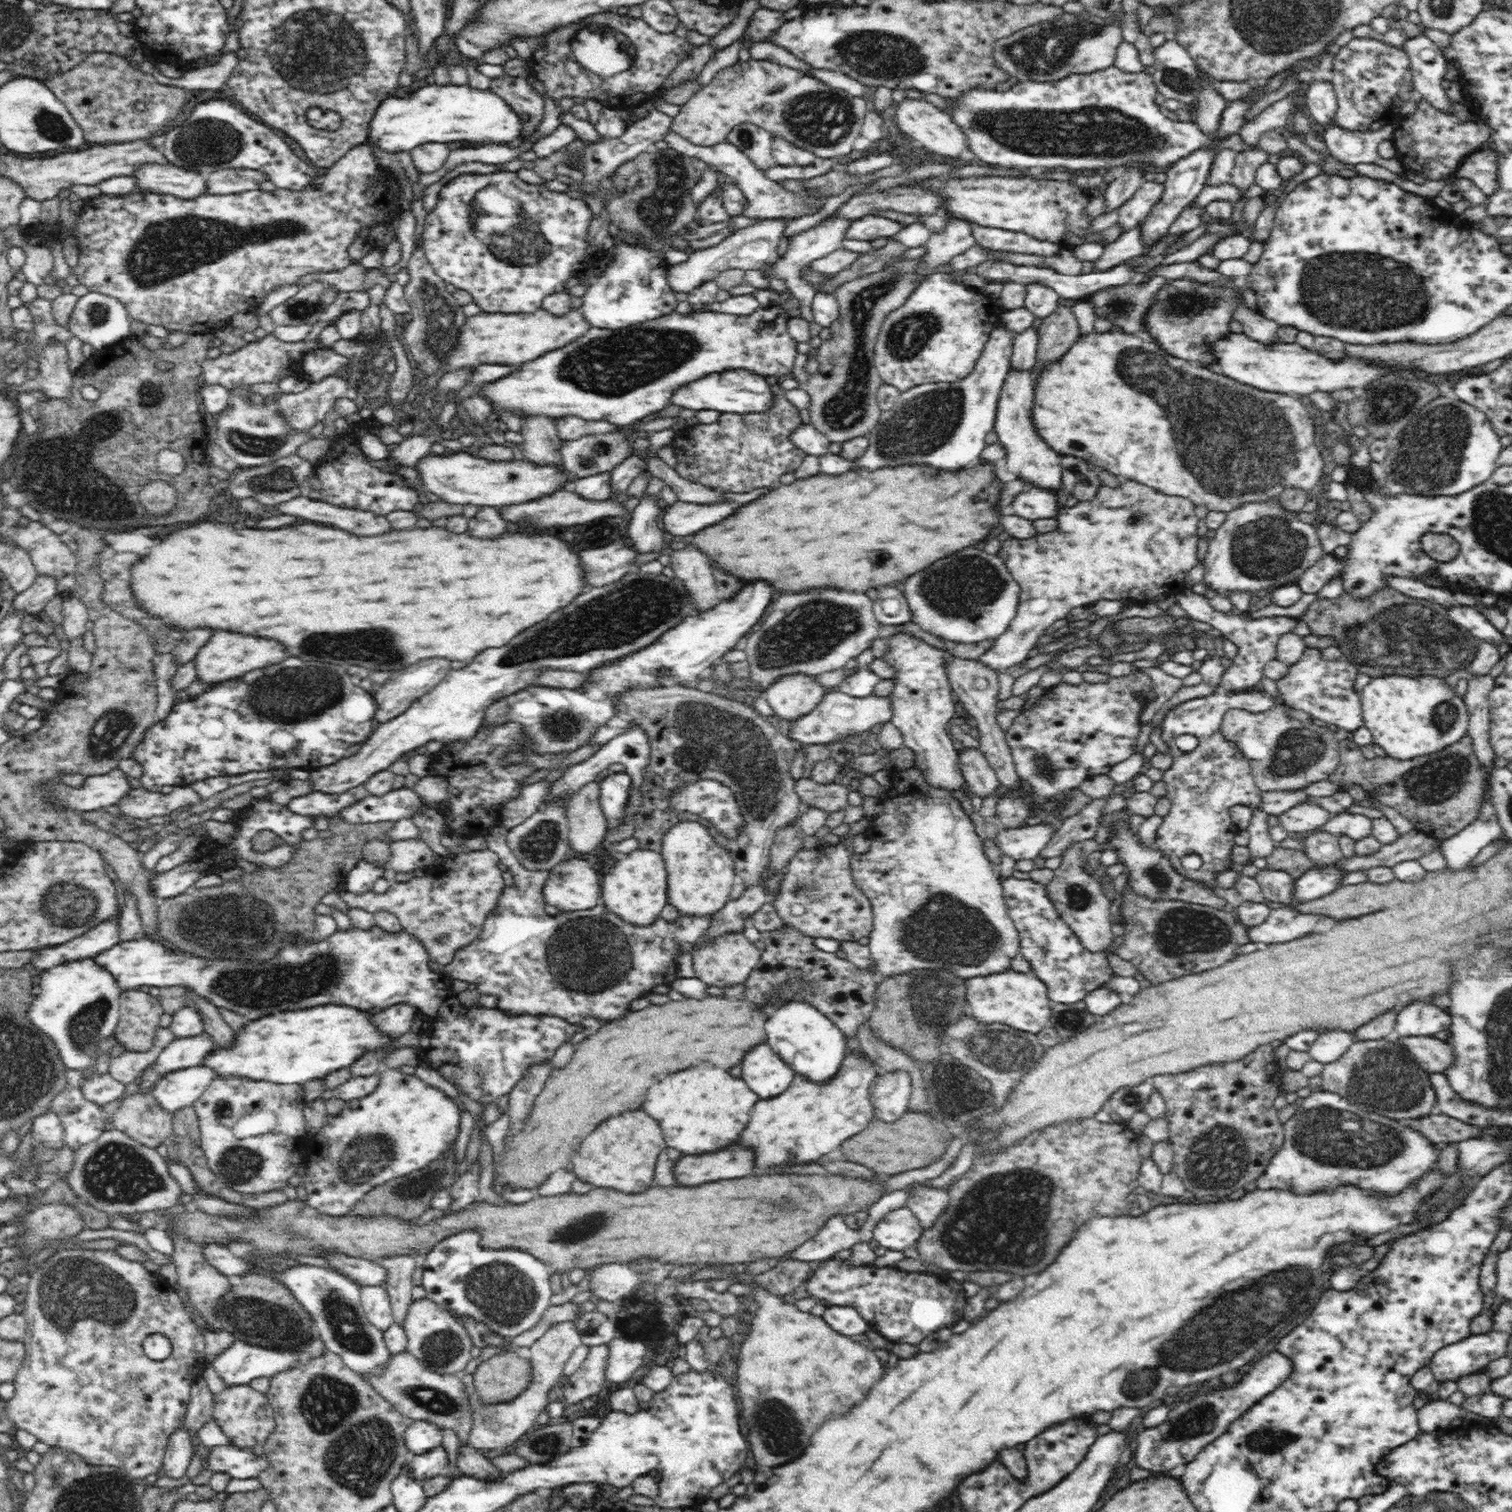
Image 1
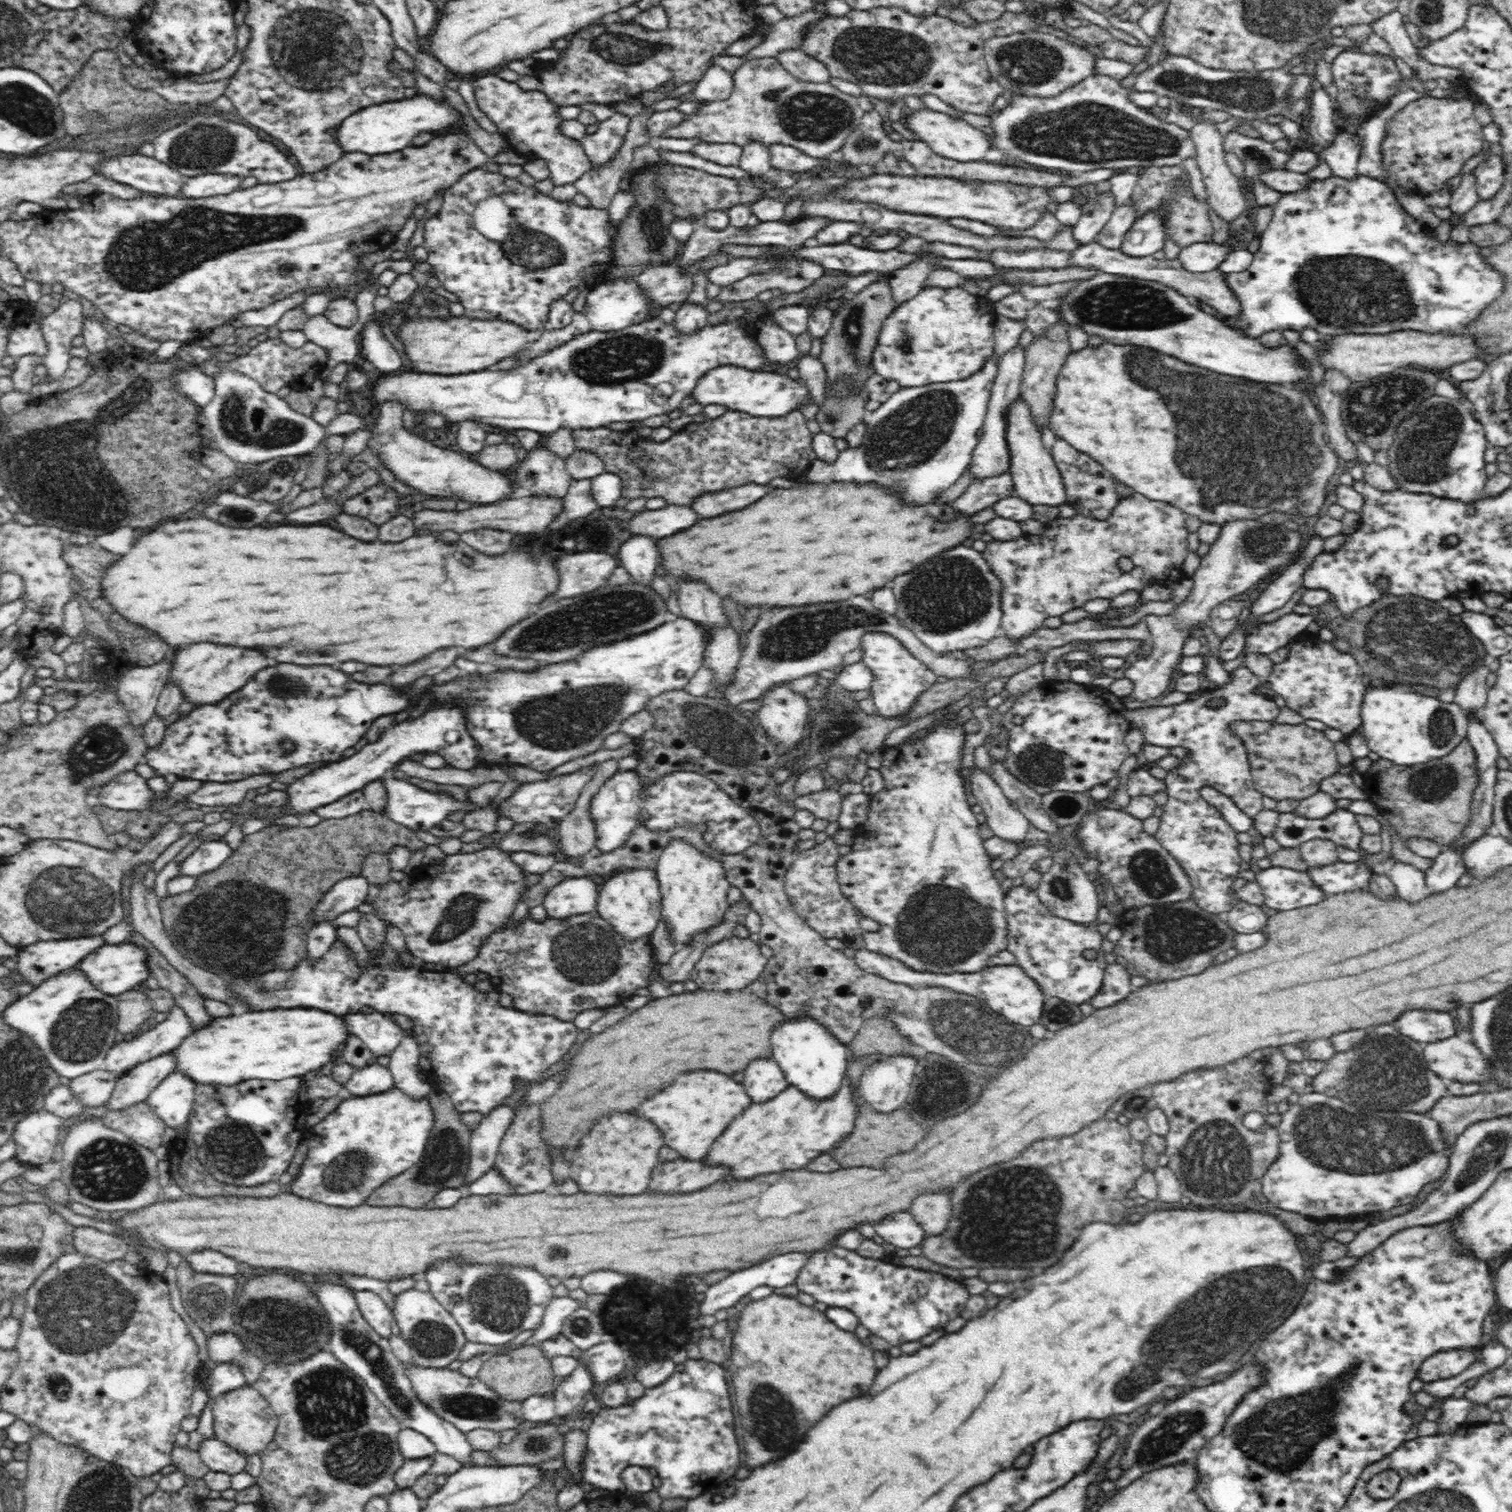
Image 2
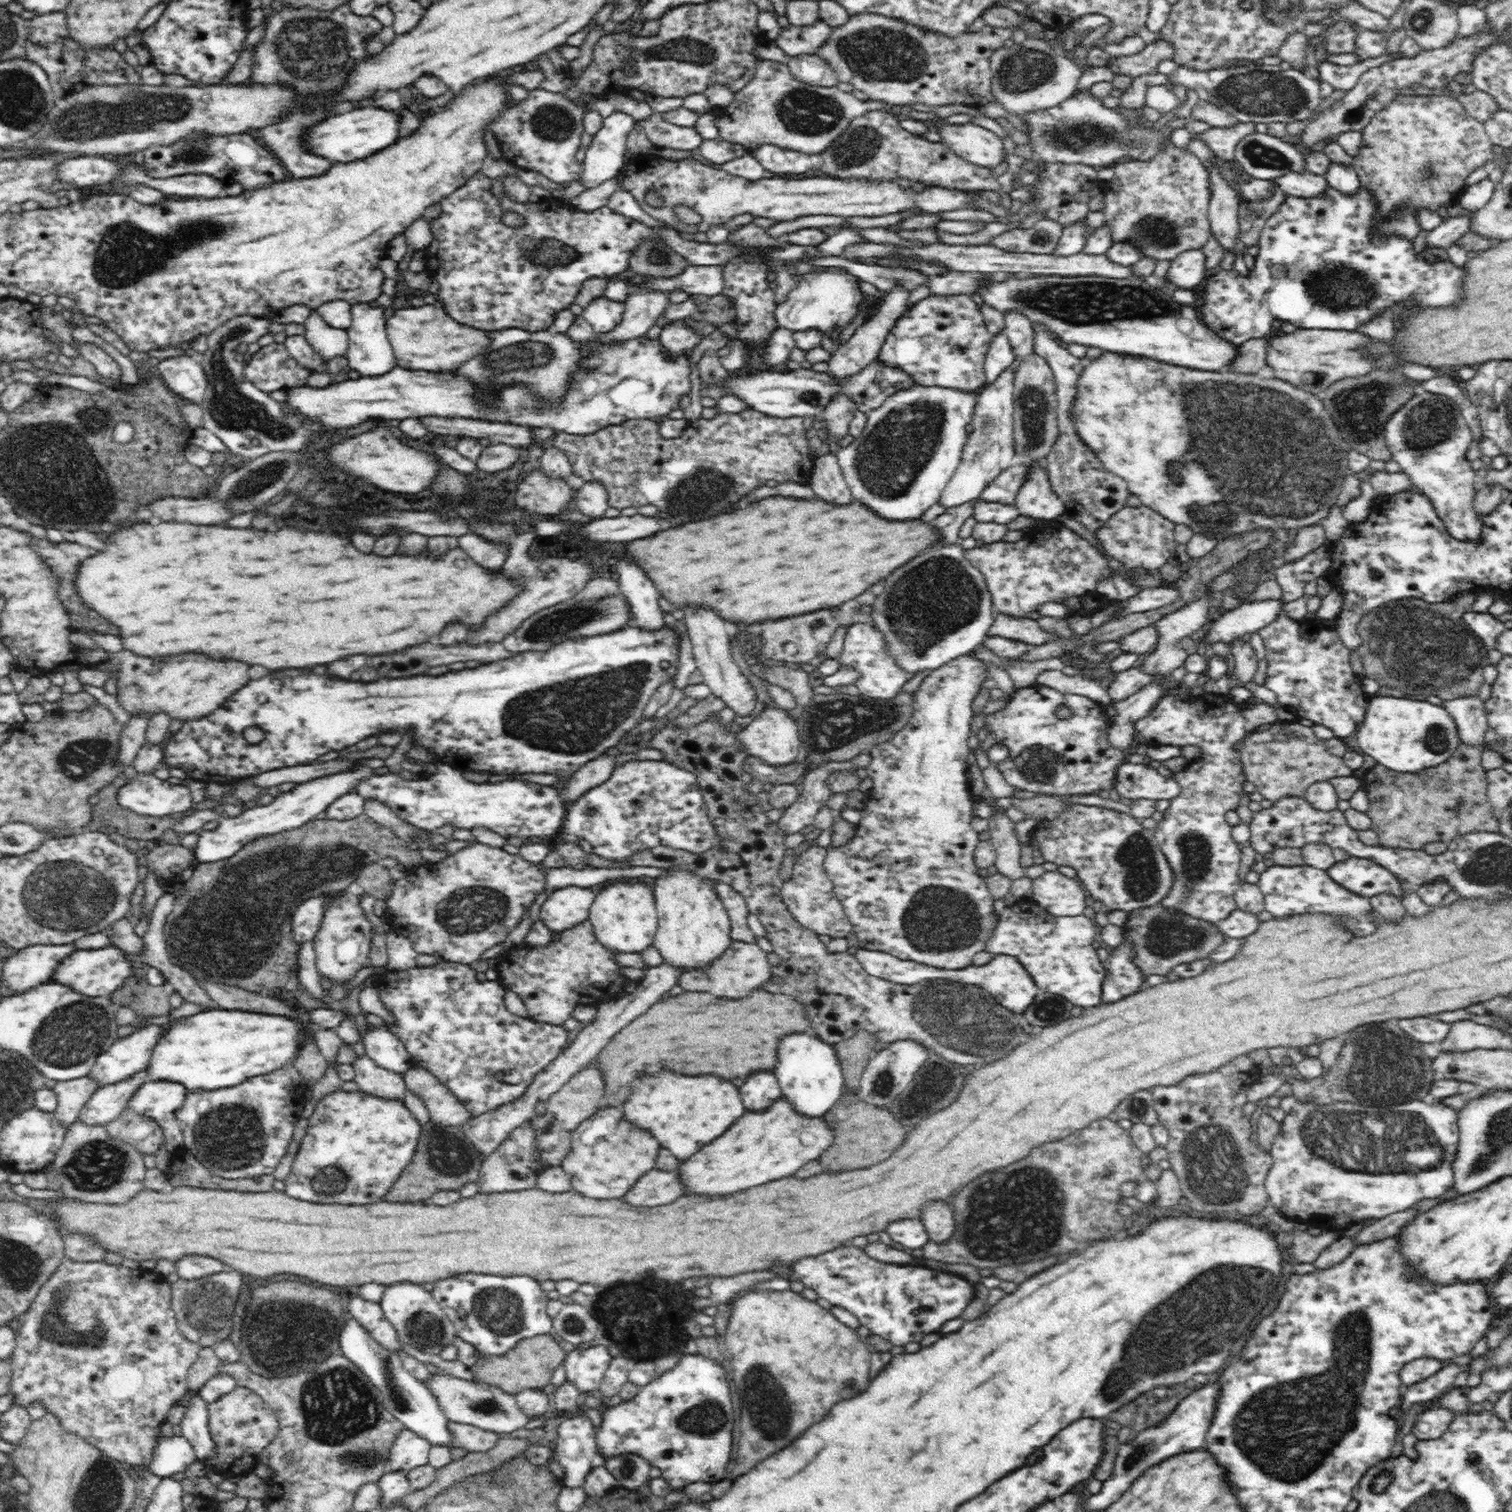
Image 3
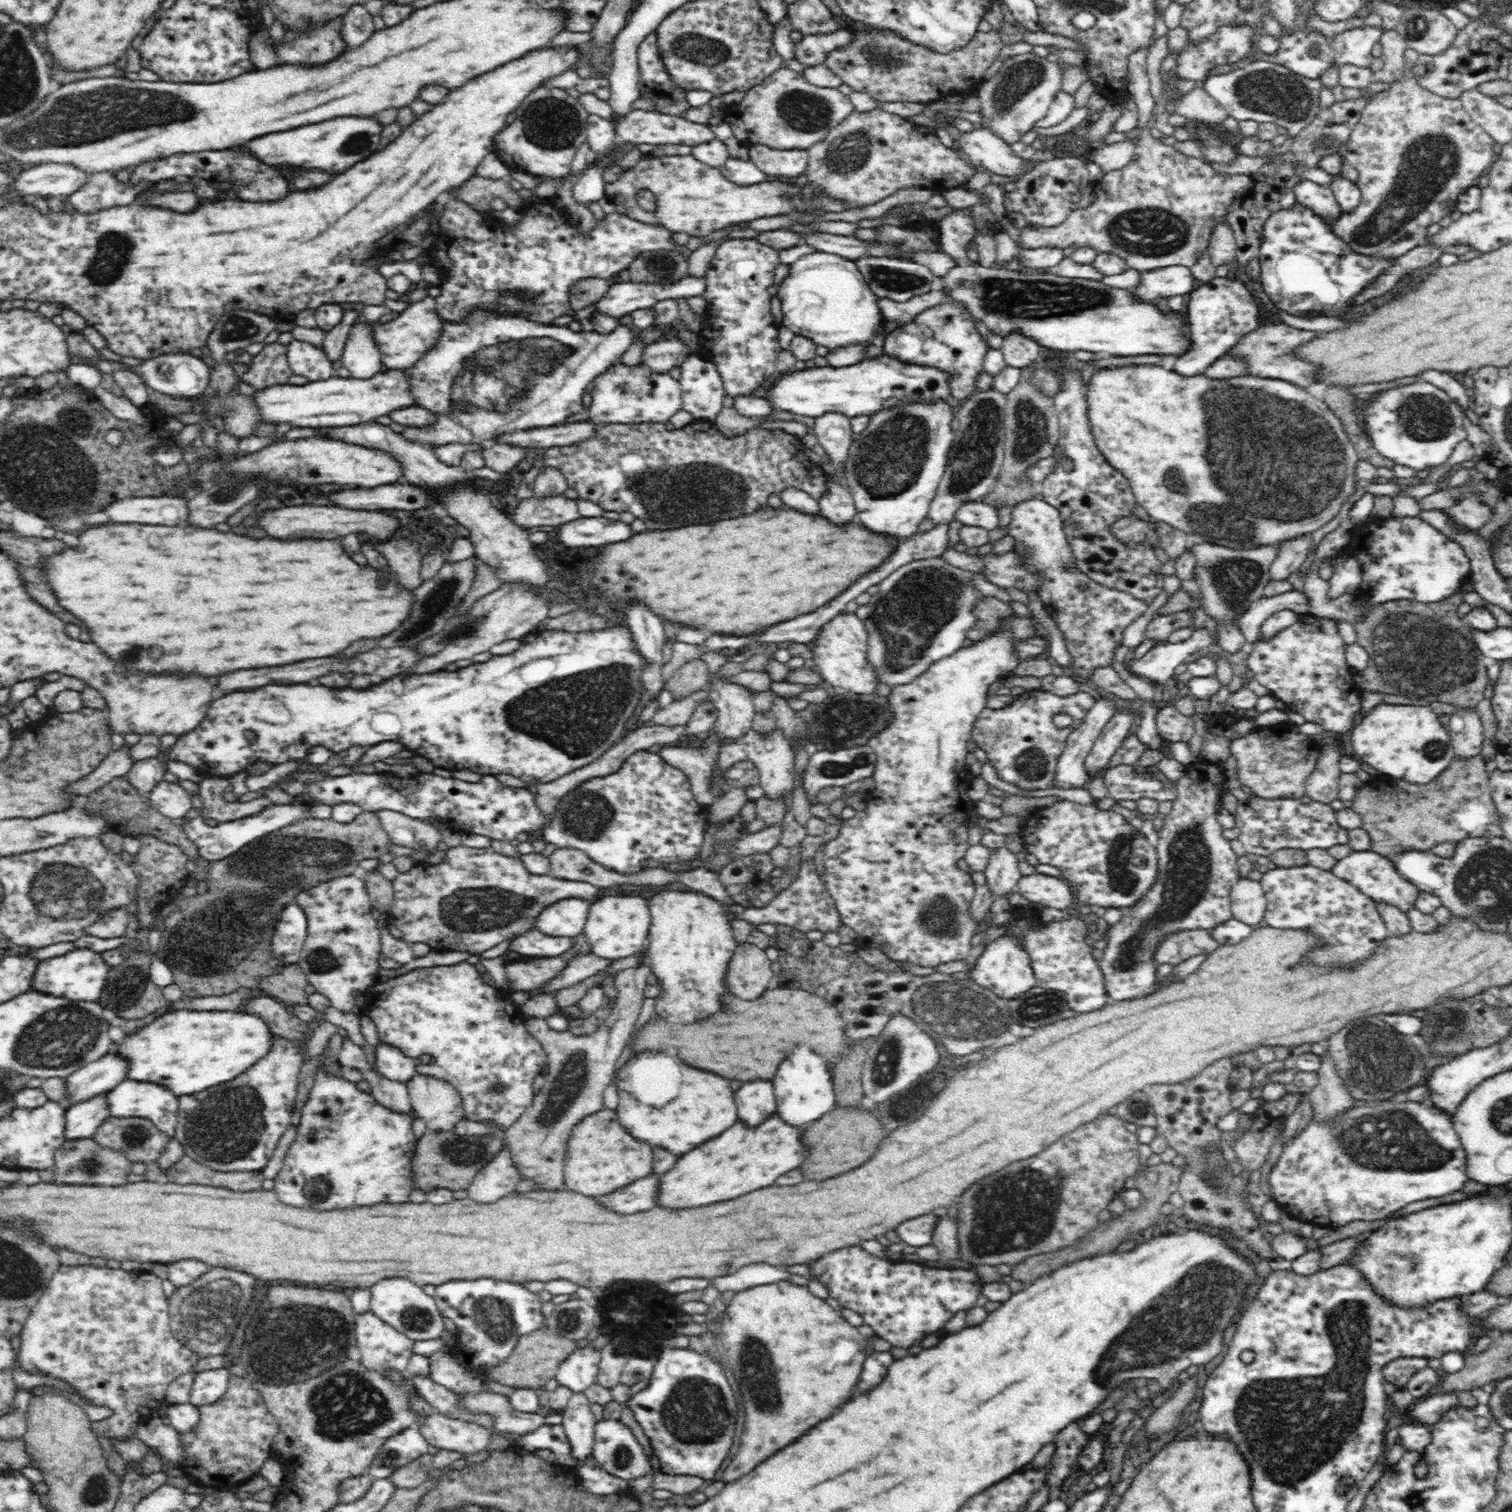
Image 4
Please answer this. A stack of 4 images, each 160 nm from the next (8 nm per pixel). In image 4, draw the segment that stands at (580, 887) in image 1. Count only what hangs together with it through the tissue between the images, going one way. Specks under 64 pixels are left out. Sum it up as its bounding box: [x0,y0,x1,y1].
[535,899,590,937]

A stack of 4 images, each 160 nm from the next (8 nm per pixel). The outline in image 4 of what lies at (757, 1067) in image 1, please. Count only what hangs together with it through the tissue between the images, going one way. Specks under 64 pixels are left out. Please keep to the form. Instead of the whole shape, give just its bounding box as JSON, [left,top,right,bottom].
[736,1080,776,1126]

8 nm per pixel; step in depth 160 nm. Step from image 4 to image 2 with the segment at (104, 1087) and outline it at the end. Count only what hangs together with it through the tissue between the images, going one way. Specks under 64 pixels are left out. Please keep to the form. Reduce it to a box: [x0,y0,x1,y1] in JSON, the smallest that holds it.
[103,1004,195,1076]

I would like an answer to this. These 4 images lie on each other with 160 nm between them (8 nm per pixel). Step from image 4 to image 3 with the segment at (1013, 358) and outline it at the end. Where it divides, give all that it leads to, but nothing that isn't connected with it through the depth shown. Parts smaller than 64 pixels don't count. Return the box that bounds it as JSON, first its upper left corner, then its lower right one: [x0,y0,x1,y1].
[1005,310,1035,361]

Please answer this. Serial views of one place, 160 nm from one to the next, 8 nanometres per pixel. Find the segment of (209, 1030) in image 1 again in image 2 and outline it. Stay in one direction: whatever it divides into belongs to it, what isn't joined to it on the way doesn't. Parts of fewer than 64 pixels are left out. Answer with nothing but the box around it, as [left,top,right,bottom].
[126,930,213,1029]

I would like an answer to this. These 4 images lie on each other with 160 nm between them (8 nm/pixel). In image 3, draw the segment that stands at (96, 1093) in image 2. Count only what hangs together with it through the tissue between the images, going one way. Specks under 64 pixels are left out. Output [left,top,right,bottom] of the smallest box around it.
[51,1077,99,1125]

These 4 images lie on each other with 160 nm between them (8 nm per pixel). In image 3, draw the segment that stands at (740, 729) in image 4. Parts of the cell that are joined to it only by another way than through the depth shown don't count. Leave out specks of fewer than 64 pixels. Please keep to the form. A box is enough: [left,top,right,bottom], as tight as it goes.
[684,608,757,716]

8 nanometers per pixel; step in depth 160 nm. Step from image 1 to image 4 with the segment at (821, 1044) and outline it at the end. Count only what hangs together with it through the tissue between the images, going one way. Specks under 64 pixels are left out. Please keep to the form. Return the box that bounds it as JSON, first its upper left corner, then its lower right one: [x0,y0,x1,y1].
[774,1046,835,1126]

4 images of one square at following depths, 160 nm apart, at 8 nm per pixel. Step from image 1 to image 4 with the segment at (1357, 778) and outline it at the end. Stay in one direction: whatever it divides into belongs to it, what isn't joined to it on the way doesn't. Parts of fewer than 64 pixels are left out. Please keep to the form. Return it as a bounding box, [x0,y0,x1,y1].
[1351,755,1503,857]

